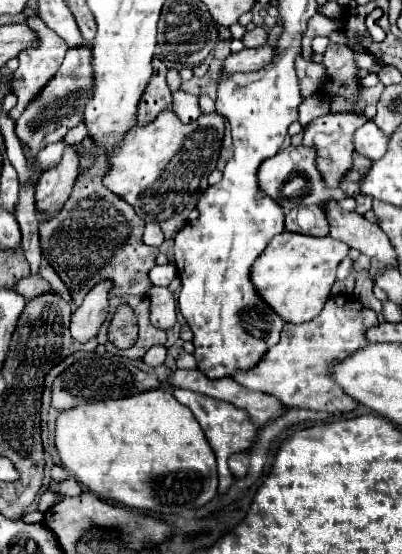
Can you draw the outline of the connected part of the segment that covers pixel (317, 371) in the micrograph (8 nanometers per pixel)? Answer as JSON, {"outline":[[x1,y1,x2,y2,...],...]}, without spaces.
{"outline":[[335,295,325,303,325,309,321,311,321,315,317,315,317,319,301,325,285,323,281,331,281,341,267,351,265,359,261,359,257,367,233,375,233,379,251,391,263,391,281,399,285,407,349,413,357,409,359,403,345,395,345,391,329,377,329,371,335,363,353,355,353,351,367,347,369,341,365,333,367,329,377,325,377,313,363,307,359,297]]}

